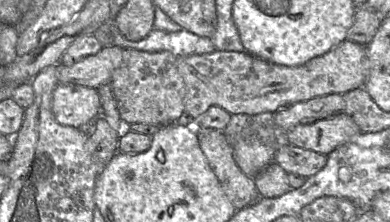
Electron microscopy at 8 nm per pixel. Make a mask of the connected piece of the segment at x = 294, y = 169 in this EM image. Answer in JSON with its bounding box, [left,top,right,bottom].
[274,142,327,177]

